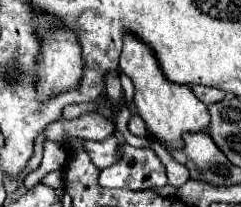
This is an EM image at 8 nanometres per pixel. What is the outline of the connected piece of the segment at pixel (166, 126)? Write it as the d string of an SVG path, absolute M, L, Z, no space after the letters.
M125 35L125 45L121 53L121 71L133 81L135 95L133 95L133 111L145 121L147 131L153 135L155 141L161 141L167 151L181 151L183 149L183 135L185 133L207 133L211 125L211 115L205 103L201 103L189 87L179 87L167 83L159 65L155 63L155 55L151 49L139 43L133 35Z

